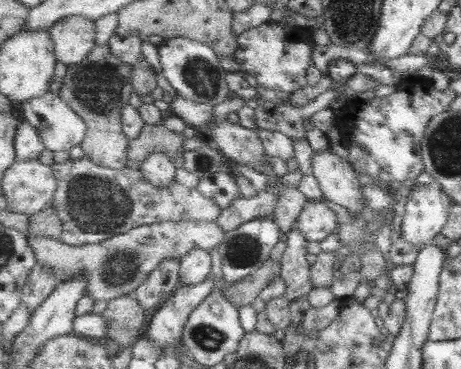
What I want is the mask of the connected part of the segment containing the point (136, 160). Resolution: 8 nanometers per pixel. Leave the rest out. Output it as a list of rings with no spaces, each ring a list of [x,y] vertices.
[[[146,124],[140,136],[130,141],[128,152],[129,166],[141,168],[142,163],[152,153],[167,153],[174,161],[177,168],[184,167],[183,143],[185,136],[181,133],[174,133],[161,124]]]

